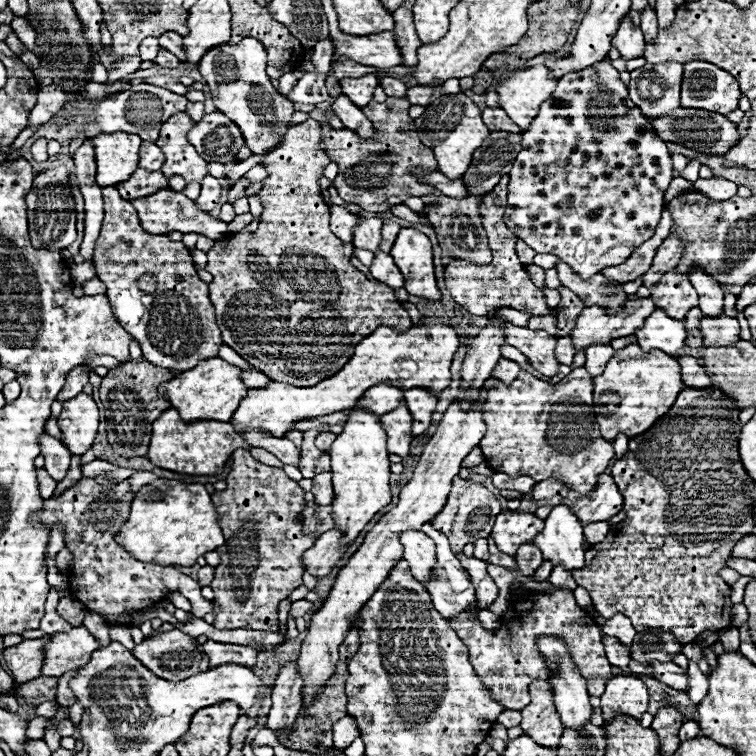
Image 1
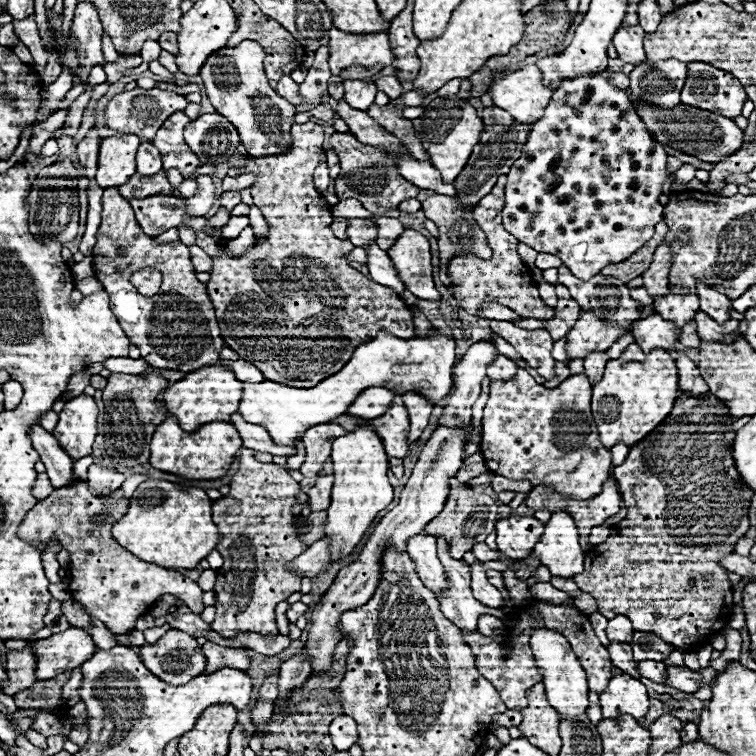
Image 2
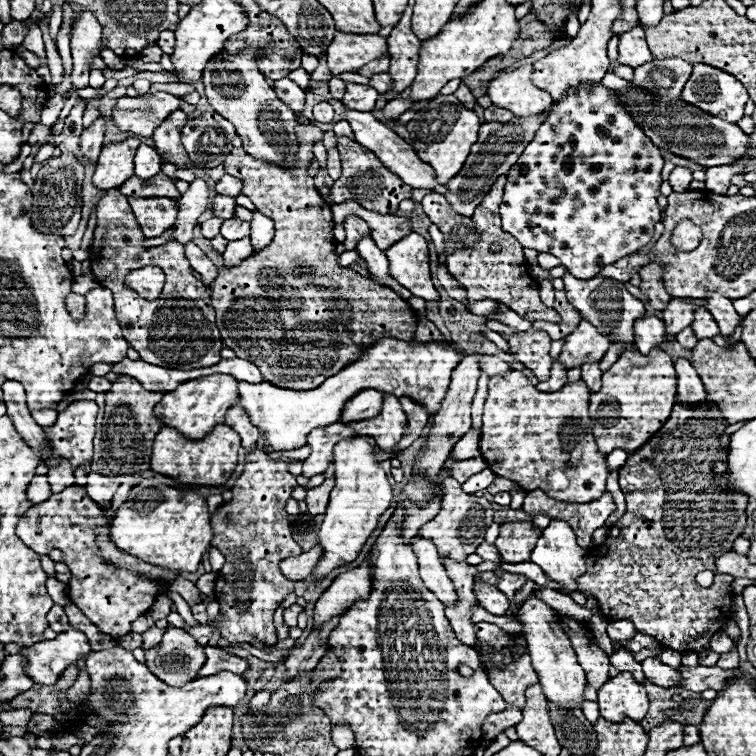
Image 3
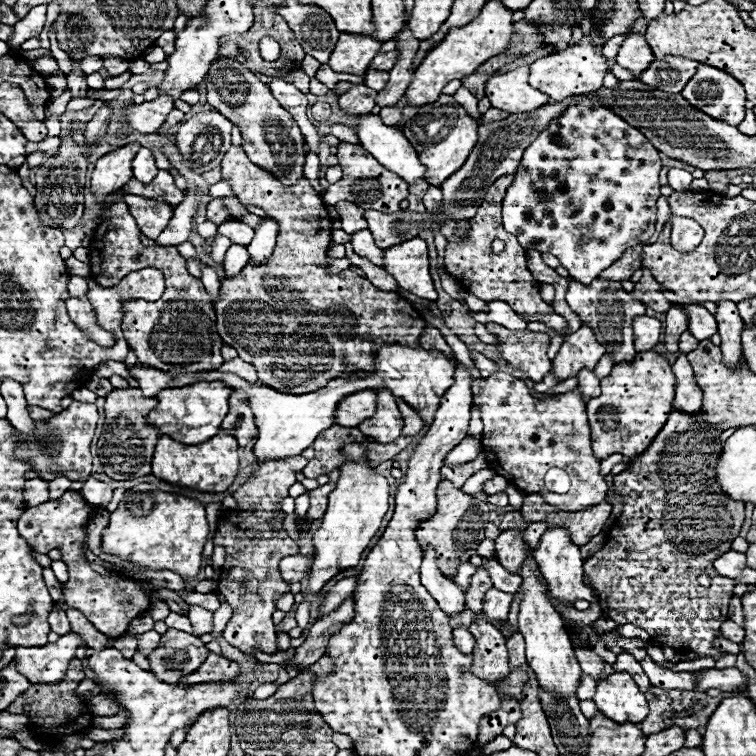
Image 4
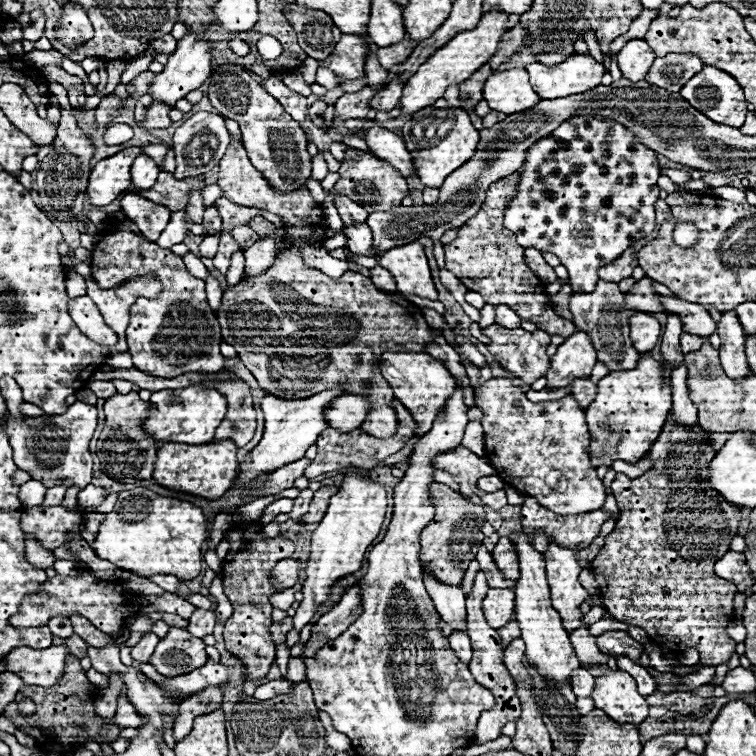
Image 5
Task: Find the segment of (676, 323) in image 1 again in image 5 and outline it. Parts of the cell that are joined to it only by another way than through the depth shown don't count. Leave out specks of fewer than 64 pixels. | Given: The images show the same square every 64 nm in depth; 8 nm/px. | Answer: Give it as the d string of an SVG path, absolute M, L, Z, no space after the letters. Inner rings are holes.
M638 312L630 320L630 336L638 352L650 352L660 342L660 324L646 312Z

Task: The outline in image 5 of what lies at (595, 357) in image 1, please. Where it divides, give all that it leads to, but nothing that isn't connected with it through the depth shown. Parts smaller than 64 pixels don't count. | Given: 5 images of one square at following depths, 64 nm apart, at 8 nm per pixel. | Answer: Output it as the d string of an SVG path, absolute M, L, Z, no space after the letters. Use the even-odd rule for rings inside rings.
M586 376L586 378L576 378L572 382L572 394L576 396L576 402L586 408L598 394L598 386Z

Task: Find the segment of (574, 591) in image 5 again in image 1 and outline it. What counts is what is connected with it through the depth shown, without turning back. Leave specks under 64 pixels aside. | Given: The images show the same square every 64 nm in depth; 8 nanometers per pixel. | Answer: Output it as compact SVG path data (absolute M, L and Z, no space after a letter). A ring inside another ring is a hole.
M558 504L544 520L544 530L534 538L544 558L562 564L566 570L584 566L584 534L582 524L570 506Z

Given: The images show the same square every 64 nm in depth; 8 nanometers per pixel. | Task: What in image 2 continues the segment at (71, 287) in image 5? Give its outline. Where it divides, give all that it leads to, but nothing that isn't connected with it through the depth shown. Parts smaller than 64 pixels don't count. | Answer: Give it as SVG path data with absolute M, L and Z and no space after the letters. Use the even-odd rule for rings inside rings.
M86 278L86 280L78 280L76 282L76 290L80 290L84 296L88 296L88 294L100 292L102 290L102 284L96 278Z

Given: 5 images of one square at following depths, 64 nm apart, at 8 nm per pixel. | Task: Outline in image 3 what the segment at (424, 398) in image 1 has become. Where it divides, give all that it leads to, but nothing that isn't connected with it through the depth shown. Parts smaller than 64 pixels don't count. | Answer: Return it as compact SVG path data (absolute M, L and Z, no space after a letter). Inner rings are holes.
M408 396L400 398L400 402L402 402L404 412L406 412L406 416L408 416L408 428L406 428L406 436L400 440L398 448L408 448L408 446L422 434L426 422L428 422L428 412L426 412L426 408L424 408L422 404L414 402L414 400L408 398Z

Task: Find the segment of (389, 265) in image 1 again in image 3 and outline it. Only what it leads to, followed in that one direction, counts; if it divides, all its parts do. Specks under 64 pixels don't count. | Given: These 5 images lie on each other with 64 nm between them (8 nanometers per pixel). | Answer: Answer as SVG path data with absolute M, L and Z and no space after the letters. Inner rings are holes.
M370 236L362 238L362 240L358 242L356 250L358 250L360 256L366 260L366 266L368 266L368 270L370 270L370 274L372 274L374 280L378 280L380 284L396 290L398 296L402 296L404 300L408 300L408 298L412 296L404 286L400 286L400 284L390 276L386 254L384 254L384 250L380 250L380 248L374 244L374 240L372 240Z

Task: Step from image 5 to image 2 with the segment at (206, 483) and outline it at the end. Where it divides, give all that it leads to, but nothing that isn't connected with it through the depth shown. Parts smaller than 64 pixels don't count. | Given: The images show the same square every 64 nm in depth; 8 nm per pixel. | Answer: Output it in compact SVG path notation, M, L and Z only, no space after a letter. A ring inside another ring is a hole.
M166 416L164 424L156 426L150 442L150 464L162 472L178 474L186 480L216 480L226 476L230 462L234 462L242 440L230 422L202 424L194 432L184 432L174 416Z

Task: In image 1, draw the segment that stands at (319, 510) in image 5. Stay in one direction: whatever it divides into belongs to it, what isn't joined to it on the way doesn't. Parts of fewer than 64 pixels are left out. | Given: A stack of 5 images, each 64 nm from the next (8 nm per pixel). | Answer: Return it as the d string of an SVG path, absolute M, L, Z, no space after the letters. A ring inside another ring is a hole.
M320 472L314 476L314 488L312 494L316 498L316 504L328 506L334 500L334 490L332 490L332 472Z

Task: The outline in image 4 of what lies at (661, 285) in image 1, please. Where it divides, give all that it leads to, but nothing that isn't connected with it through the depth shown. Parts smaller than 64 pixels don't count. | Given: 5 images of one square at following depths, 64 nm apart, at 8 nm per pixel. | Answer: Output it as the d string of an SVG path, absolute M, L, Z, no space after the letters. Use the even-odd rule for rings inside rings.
M672 304L670 310L666 312L666 328L664 328L664 344L666 344L668 352L678 350L680 332L684 332L686 328L688 328L686 308L680 304Z

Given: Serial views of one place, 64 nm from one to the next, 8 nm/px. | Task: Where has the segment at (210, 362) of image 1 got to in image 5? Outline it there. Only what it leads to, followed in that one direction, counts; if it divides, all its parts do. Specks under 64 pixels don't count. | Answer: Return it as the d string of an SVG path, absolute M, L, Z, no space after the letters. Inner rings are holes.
M202 384L186 386L180 390L160 390L152 394L154 408L150 410L144 430L152 432L156 444L162 442L184 442L184 444L208 444L214 438L214 432L226 416L226 396L214 388L206 388Z

